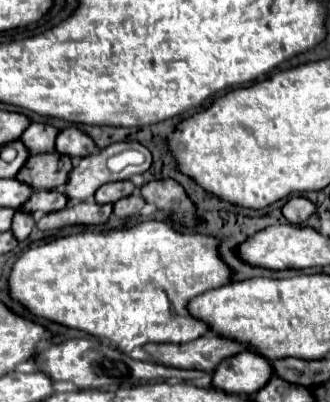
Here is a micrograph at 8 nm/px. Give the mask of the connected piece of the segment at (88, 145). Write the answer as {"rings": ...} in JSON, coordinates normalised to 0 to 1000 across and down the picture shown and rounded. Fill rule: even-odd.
{"rings":[[[206,316],[194,326],[176,331],[170,341],[170,381],[182,386],[212,386],[218,396],[230,391],[267,391],[279,381],[291,381],[291,366],[285,366],[285,351],[255,336],[248,326],[236,326],[230,316]]]}

